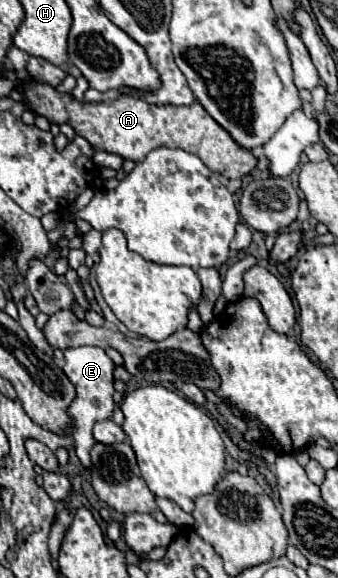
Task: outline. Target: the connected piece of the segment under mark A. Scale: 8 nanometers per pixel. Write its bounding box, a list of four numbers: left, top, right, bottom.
[19,77,257,179]

